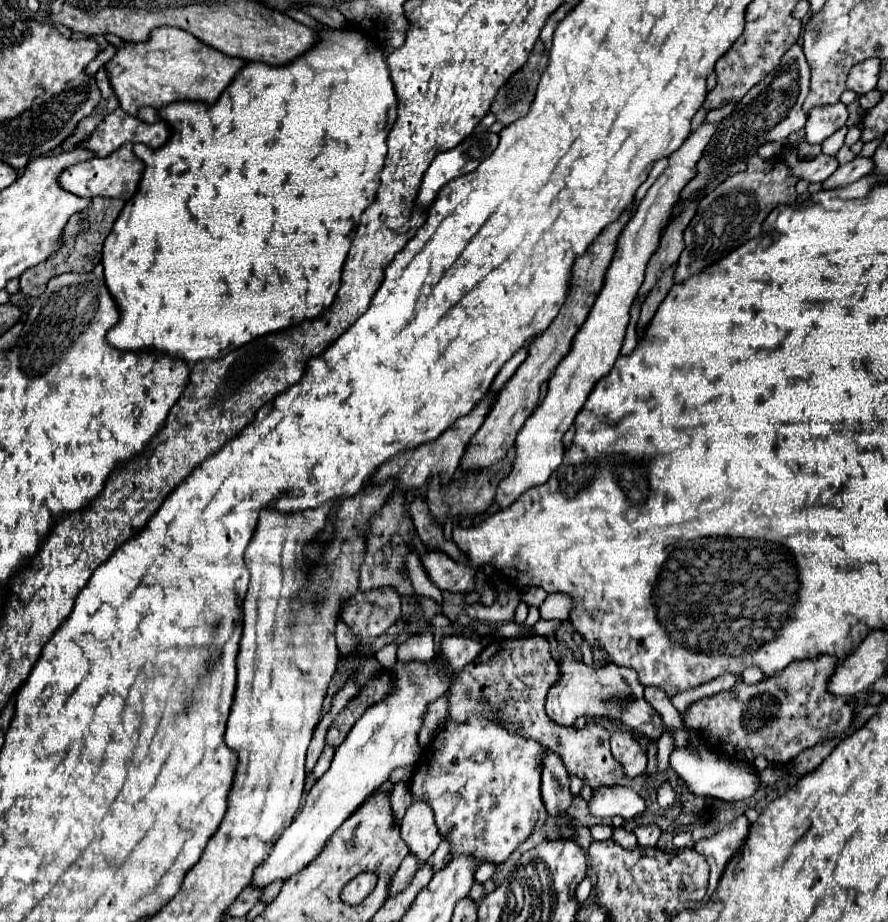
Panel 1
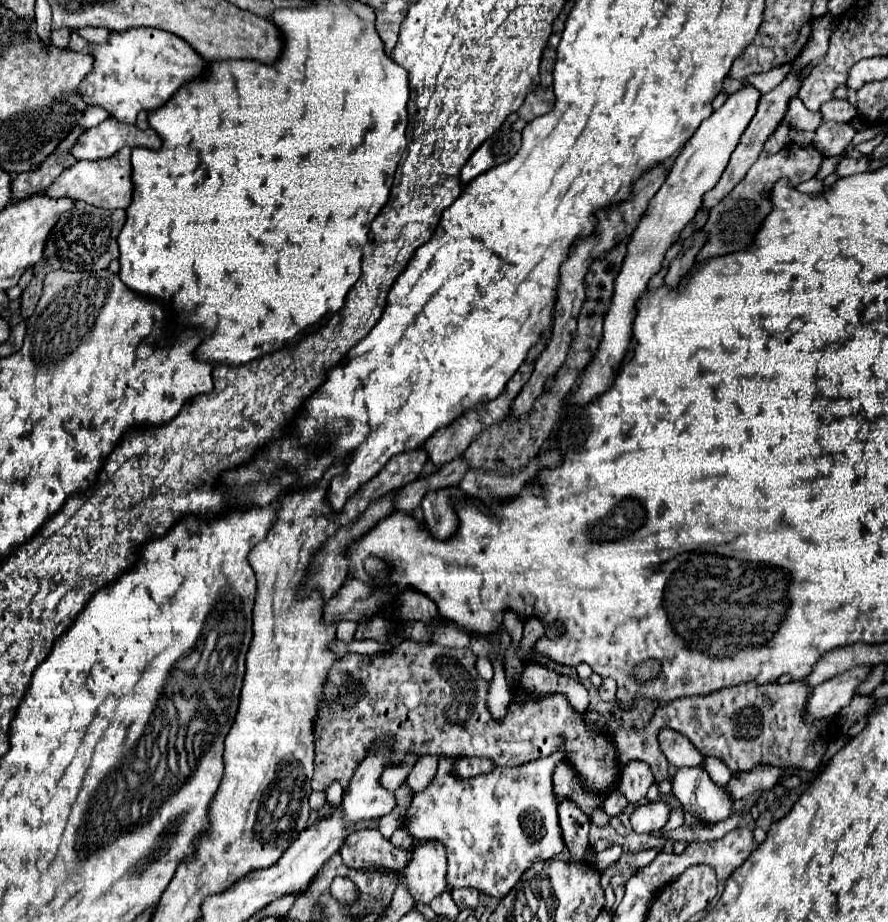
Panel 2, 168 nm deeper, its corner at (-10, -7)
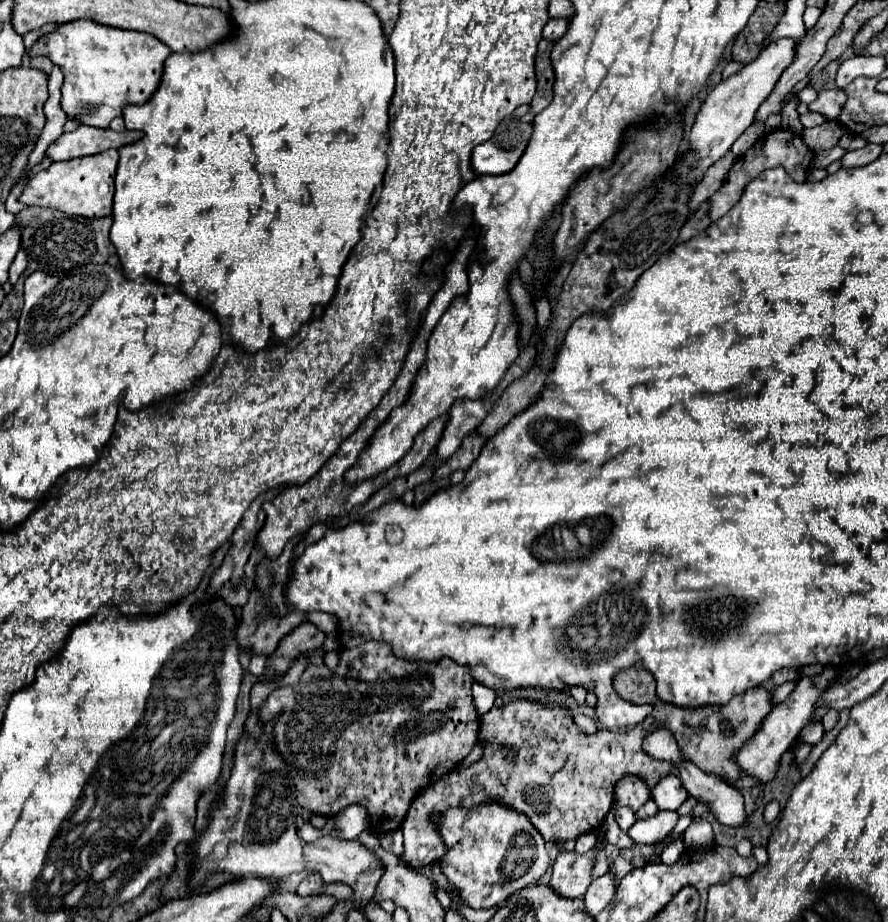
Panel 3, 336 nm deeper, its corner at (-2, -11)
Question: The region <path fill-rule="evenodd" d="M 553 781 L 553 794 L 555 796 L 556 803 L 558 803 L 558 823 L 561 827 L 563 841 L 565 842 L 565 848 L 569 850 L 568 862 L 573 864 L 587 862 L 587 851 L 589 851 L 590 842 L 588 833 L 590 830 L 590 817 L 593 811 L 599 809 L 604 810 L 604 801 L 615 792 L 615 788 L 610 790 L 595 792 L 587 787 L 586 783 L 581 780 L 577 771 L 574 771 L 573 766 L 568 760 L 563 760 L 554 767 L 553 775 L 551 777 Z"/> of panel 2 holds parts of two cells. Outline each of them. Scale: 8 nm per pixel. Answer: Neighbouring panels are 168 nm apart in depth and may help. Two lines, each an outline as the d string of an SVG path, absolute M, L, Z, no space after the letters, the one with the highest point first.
M563 760L554 767L551 780L556 803L560 804L564 799L568 799L575 803L588 818L593 811L604 810L605 799L615 792L615 788L600 792L591 790L581 780L577 771L574 771L568 760Z
M564 799L558 804L558 823L565 848L569 850L568 862L573 864L587 862L585 855L591 845L587 838L592 824L589 820L572 801Z

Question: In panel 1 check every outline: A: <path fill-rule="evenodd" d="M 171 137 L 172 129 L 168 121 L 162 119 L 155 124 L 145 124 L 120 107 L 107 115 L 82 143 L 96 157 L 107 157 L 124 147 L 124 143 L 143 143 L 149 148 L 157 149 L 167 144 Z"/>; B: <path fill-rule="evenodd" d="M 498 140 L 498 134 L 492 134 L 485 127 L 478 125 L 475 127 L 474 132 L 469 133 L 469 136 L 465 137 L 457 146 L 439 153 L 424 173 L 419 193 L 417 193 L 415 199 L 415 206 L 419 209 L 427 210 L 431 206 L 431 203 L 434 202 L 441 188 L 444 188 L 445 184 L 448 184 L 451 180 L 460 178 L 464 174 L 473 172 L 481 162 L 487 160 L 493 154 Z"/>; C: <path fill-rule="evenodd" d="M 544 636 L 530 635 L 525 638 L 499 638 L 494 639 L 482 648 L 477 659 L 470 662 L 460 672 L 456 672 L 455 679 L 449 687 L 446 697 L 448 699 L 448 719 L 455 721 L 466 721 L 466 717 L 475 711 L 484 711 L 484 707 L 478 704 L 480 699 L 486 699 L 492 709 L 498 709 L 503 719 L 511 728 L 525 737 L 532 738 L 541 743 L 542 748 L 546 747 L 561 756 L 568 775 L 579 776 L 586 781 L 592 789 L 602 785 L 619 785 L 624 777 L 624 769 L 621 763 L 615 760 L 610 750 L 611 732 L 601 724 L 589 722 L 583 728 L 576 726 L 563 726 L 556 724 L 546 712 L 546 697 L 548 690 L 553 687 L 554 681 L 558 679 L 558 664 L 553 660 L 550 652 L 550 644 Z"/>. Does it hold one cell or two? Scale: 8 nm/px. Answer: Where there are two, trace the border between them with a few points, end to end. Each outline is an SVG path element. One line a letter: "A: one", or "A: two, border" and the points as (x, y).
A: one
B: one
C: one

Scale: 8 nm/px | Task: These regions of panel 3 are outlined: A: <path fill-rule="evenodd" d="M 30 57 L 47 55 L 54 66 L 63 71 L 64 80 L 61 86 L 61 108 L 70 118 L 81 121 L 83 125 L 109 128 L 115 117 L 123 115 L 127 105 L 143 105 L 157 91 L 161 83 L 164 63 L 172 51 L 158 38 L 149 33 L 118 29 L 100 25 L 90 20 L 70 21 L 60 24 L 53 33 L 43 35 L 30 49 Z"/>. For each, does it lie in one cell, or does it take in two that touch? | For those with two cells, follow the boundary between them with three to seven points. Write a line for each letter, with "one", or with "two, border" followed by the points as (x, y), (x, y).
A: one

